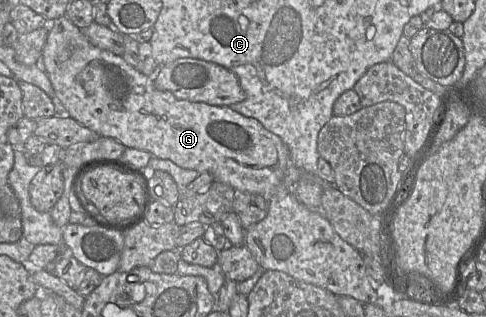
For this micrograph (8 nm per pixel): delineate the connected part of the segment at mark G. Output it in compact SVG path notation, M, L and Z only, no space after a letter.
M66 16L52 21L44 45L41 66L47 74L56 98L69 117L100 136L111 137L126 148L148 151L153 157L168 159L176 165L208 172L214 181L227 184L239 192L263 195L269 199L277 192L287 190L283 180L287 168L294 165L288 147L279 136L268 131L255 118L246 117L229 106L213 106L176 98L170 91L158 90L149 77L128 64L120 55L94 46L83 30Z

